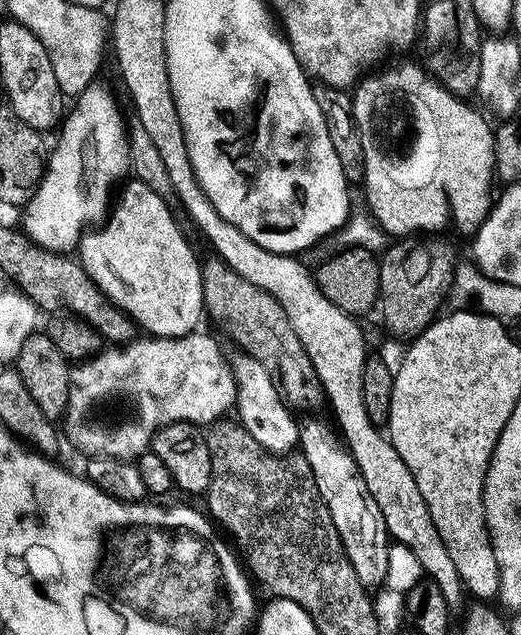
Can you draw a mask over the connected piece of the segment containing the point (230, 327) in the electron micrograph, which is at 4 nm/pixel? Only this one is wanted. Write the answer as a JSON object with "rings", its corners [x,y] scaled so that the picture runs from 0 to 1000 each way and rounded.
{"rings":[[[405,403],[399,413],[388,414],[388,420],[395,499],[407,501],[459,545],[482,545],[491,532],[501,543],[528,551],[528,570],[536,575],[532,595],[539,603],[541,625],[568,647],[605,639],[612,631],[618,635],[624,622],[601,580],[601,567],[578,542],[570,523],[562,523],[562,510],[555,510],[555,498],[547,498],[547,488],[539,485],[534,472],[501,460],[501,454],[478,447],[474,441],[463,441],[463,435],[455,435],[455,428],[447,428],[447,422],[440,422],[440,416],[432,416],[418,403]]]}

